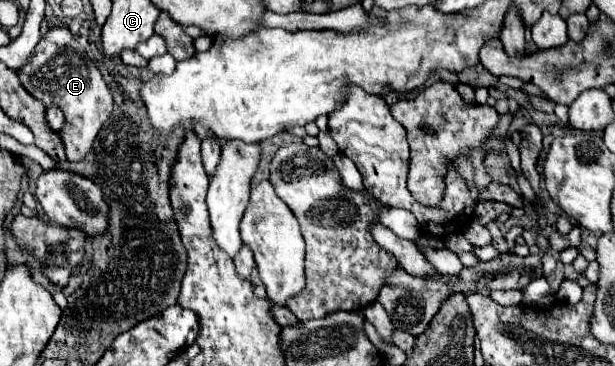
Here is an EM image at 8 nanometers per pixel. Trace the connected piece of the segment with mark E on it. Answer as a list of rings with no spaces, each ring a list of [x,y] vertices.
[[[51,28],[41,42],[35,46],[29,62],[17,70],[23,88],[45,106],[57,106],[65,114],[65,132],[61,132],[65,154],[69,162],[83,160],[97,138],[101,124],[109,118],[113,108],[111,92],[101,78],[95,62],[85,54],[85,50],[69,36],[67,28]]]

